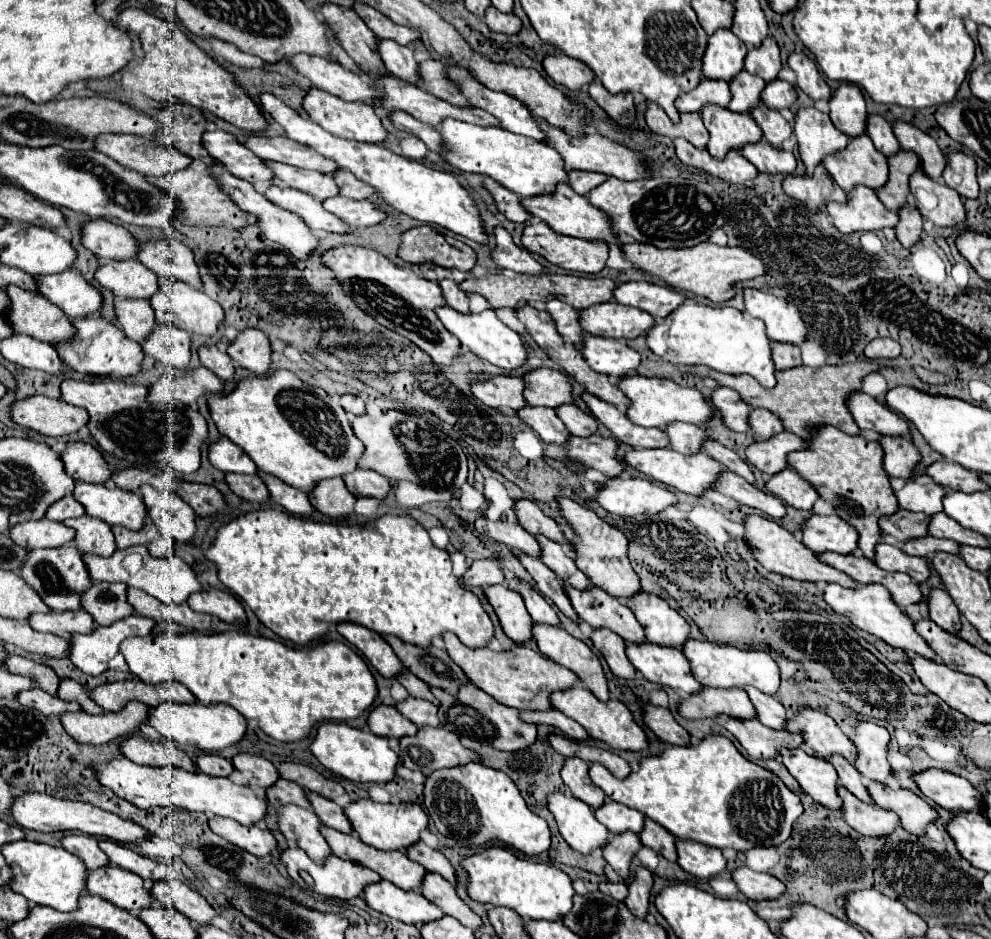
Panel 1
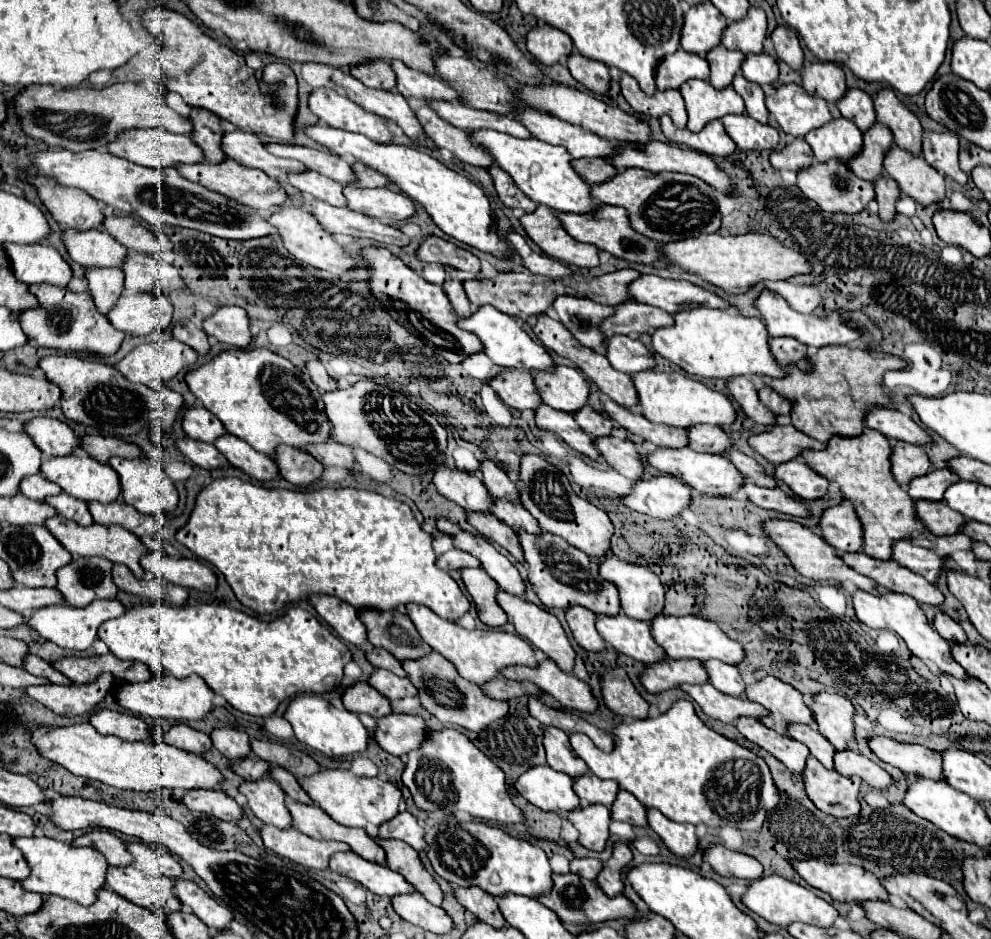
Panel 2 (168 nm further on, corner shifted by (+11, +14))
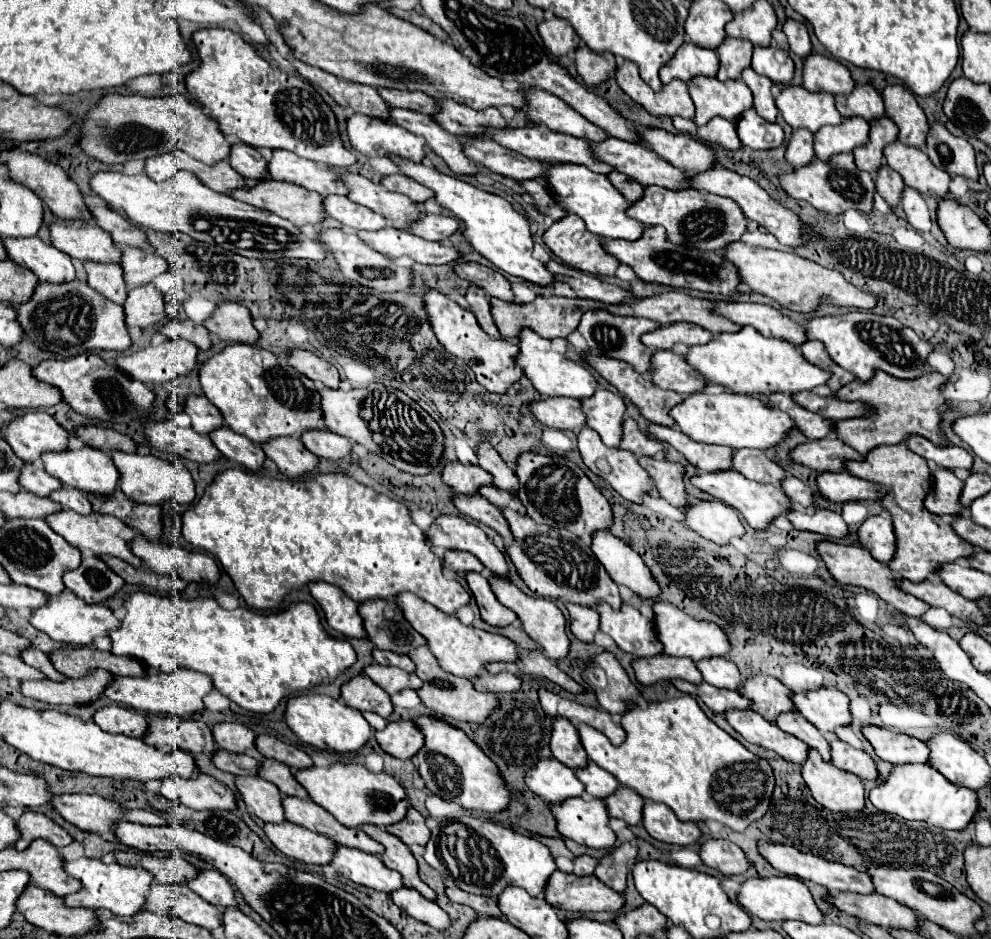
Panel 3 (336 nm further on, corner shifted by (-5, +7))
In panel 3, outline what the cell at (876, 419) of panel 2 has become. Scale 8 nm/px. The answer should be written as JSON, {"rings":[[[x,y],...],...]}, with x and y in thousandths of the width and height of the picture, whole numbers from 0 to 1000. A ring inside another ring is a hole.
{"rings":[[[916,465],[914,474],[926,482],[928,487],[932,487],[934,491],[942,493],[945,497],[953,497],[953,499],[979,499],[983,489],[977,480],[973,480],[971,476],[965,474],[955,474],[955,476],[945,476],[942,472],[938,472],[932,465]]]}

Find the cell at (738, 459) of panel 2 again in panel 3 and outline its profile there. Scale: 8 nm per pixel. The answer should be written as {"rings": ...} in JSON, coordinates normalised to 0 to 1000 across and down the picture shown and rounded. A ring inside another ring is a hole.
{"rings":[[[799,506],[793,508],[789,512],[789,521],[801,538],[809,538],[809,540],[819,540],[821,538],[821,523],[815,517],[811,517],[807,510],[803,510]]]}

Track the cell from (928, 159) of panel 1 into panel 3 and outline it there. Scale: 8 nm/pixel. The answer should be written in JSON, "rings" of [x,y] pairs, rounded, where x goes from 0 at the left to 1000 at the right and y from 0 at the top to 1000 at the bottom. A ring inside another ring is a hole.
{"rings":[[[896,91],[890,97],[894,122],[906,133],[906,148],[918,157],[932,157],[936,129],[922,101],[912,91]]]}

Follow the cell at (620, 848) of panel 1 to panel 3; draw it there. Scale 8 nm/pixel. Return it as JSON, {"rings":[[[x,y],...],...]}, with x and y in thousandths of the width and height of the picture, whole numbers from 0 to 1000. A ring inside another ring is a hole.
{"rings":[[[575,849],[565,857],[555,859],[561,870],[561,881],[567,891],[577,894],[597,904],[618,904],[622,889],[614,881],[612,857],[605,851]]]}

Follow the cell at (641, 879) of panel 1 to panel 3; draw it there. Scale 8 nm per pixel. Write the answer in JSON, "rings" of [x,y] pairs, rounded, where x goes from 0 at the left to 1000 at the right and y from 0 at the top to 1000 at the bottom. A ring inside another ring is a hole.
{"rings":[[[628,898],[626,902],[618,904],[609,913],[603,915],[603,921],[599,925],[599,932],[614,942],[616,947],[628,951],[632,947],[632,932],[634,932],[634,919],[640,919],[644,913],[640,898]]]}

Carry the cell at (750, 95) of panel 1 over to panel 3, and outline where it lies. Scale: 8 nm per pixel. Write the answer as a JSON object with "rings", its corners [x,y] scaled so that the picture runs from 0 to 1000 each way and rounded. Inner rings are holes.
{"rings":[[[733,39],[729,48],[723,52],[727,61],[727,73],[723,78],[723,84],[735,86],[745,84],[749,73],[757,71],[759,63],[759,46],[757,44],[743,44],[739,39]]]}

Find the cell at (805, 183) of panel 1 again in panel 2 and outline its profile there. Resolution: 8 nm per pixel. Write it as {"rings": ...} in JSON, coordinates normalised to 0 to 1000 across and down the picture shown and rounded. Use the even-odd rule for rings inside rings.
{"rings":[[[803,147],[803,149],[797,149],[793,158],[781,160],[777,164],[777,175],[783,181],[805,183],[805,181],[813,181],[815,177],[819,177],[821,168],[819,168],[819,160],[815,151],[811,147]]]}

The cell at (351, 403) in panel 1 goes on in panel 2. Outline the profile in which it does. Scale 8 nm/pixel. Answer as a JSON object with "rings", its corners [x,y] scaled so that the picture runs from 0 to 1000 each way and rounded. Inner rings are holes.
{"rings":[[[314,383],[309,388],[309,393],[315,403],[315,406],[325,417],[335,417],[341,413],[339,405],[335,405],[327,393],[327,390],[321,383]]]}

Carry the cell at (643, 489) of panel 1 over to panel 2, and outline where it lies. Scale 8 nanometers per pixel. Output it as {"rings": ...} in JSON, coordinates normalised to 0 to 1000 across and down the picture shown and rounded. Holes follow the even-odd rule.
{"rings":[[[656,507],[640,513],[636,526],[626,528],[636,543],[676,554],[696,537],[696,520],[680,507]]]}

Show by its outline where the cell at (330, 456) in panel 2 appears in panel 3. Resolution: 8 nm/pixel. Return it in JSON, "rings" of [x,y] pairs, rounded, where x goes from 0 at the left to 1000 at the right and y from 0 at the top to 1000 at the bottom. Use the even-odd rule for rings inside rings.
{"rings":[[[317,457],[305,461],[305,472],[311,480],[315,480],[321,487],[347,489],[349,485],[353,485],[353,470],[331,457]]]}

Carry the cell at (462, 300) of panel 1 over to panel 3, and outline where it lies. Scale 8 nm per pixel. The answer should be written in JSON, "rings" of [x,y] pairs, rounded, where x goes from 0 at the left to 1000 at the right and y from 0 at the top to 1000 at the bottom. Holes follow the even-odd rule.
{"rings":[[[474,304],[472,310],[470,310],[470,321],[474,323],[474,329],[480,333],[480,340],[482,340],[482,346],[486,346],[486,350],[503,361],[505,355],[503,355],[503,348],[498,346],[498,340],[494,335],[494,316],[488,312],[488,308],[480,306],[480,304]]]}

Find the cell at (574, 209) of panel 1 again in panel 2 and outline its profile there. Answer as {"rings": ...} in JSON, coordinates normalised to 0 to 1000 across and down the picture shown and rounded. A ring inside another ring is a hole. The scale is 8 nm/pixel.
{"rings":[[[605,217],[605,228],[561,228],[561,232],[565,232],[569,245],[577,253],[581,253],[583,258],[595,258],[595,260],[603,262],[605,266],[616,268],[618,273],[630,275],[634,279],[646,279],[646,281],[658,281],[660,277],[668,275],[666,266],[664,266],[664,258],[654,256],[648,249],[644,249],[642,245],[638,245],[630,222]]]}

